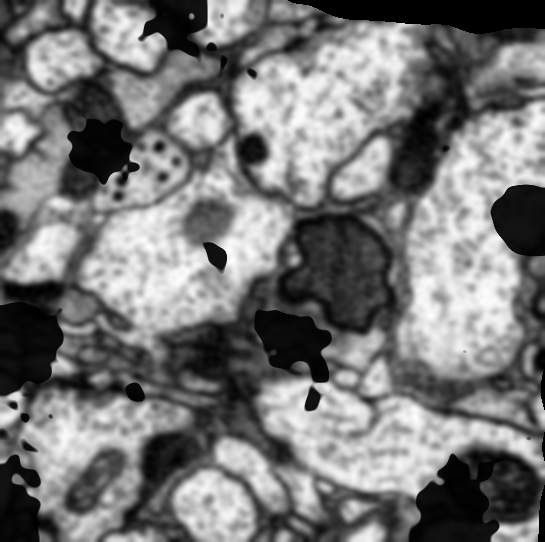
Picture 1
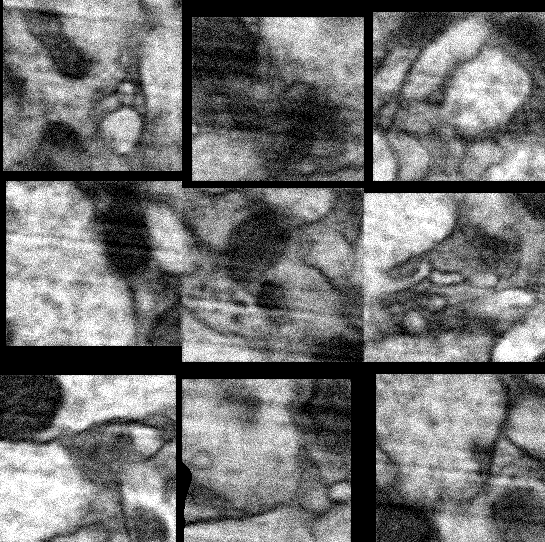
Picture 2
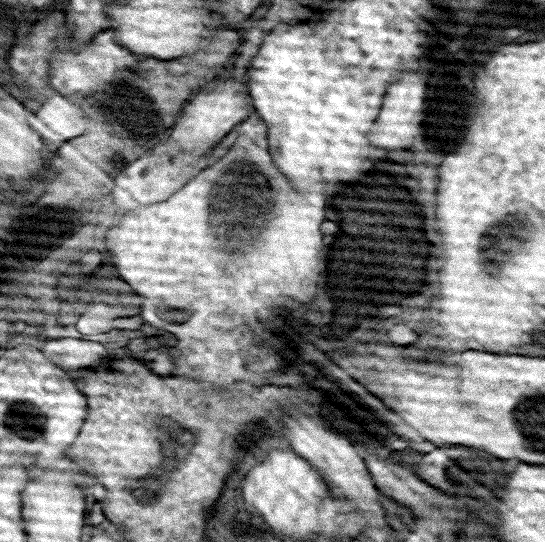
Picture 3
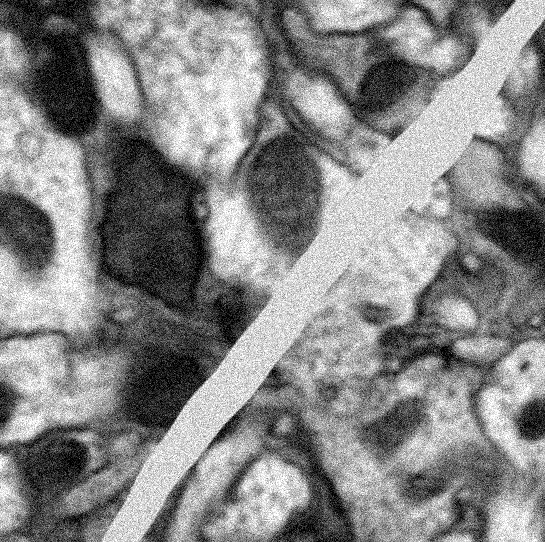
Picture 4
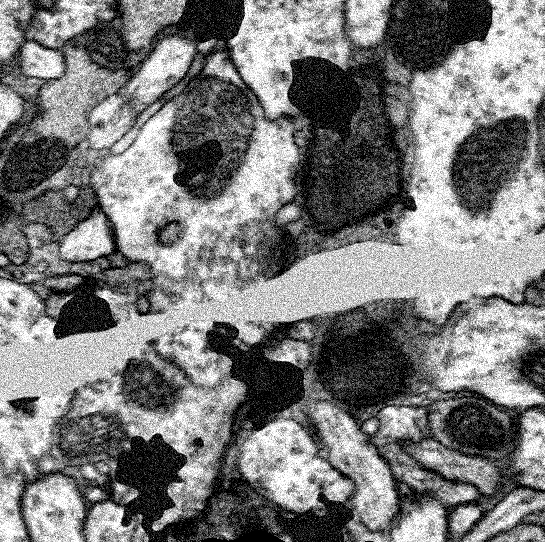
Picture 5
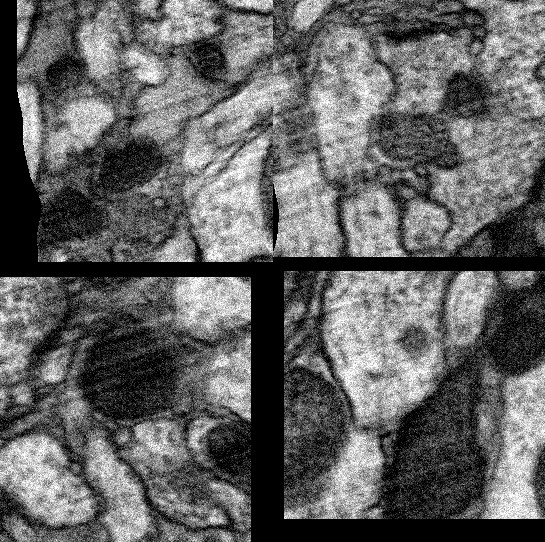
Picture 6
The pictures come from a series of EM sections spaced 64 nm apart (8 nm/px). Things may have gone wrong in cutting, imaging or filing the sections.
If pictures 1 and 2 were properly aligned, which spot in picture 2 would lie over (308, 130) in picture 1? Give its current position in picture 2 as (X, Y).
(425, 423)

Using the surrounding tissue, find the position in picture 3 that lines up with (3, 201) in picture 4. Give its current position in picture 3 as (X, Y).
(524, 216)

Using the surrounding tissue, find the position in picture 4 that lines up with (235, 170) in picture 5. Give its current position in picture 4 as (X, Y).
(264, 241)

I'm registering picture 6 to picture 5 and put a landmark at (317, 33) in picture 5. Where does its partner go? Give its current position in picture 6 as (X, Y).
(411, 336)

